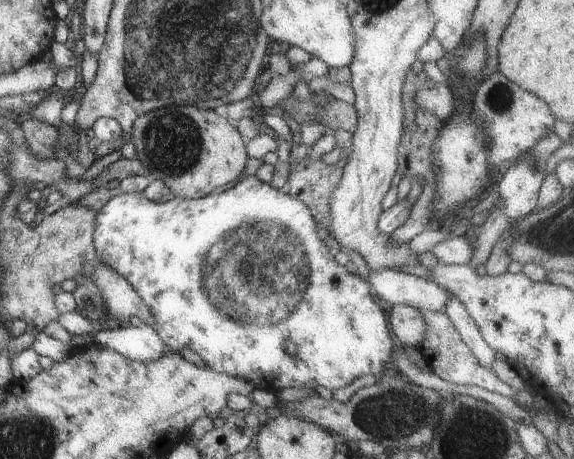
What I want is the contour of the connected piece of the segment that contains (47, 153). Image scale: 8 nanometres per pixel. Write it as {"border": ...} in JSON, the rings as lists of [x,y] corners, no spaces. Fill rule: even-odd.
{"border":[[[29,119],[20,123],[24,137],[27,139],[30,151],[40,159],[54,158],[54,146],[59,134],[53,125]]]}

